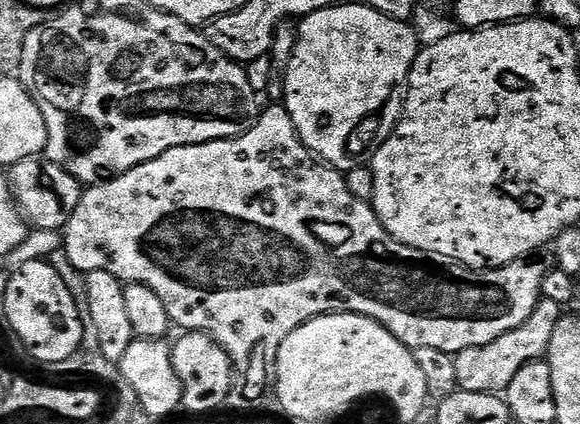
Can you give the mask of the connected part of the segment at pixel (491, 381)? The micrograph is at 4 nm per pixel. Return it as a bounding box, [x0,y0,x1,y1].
[455,298,563,395]

